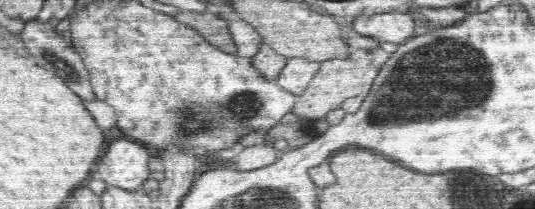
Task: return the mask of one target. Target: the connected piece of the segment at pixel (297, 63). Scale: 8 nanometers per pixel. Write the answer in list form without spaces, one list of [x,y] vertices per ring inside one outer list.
[[[301,57],[288,59],[276,82],[281,89],[299,97],[304,94],[319,69],[320,62],[309,61]]]

